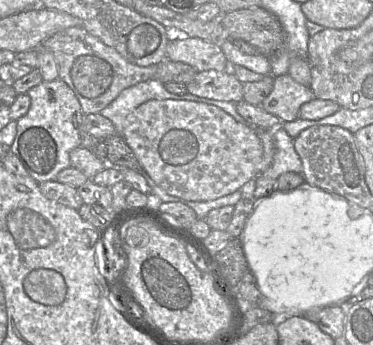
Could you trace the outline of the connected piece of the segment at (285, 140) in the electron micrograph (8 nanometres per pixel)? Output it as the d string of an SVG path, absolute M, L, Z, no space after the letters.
M282 127L272 131L274 155L270 167L260 175L275 179L286 172L303 173L299 155L295 151L294 142Z

